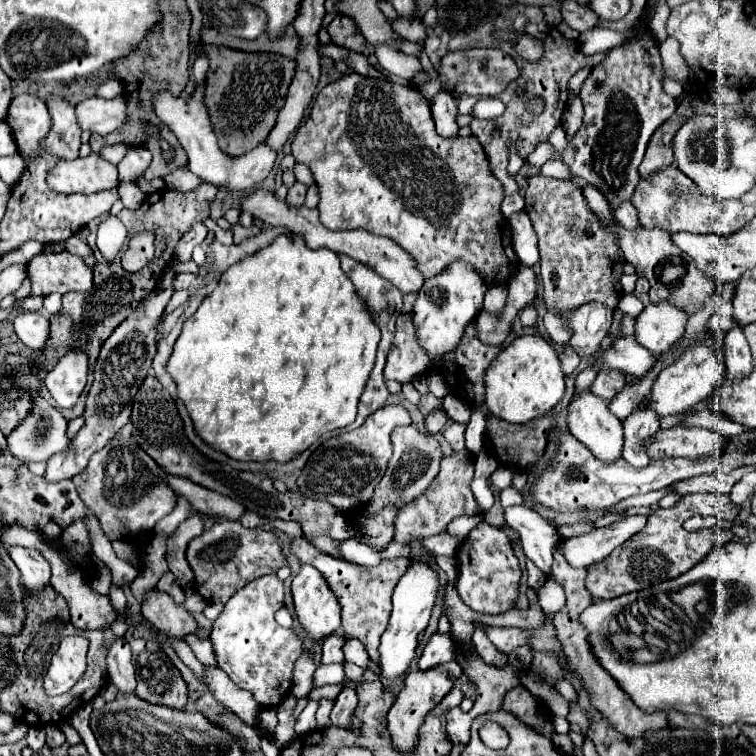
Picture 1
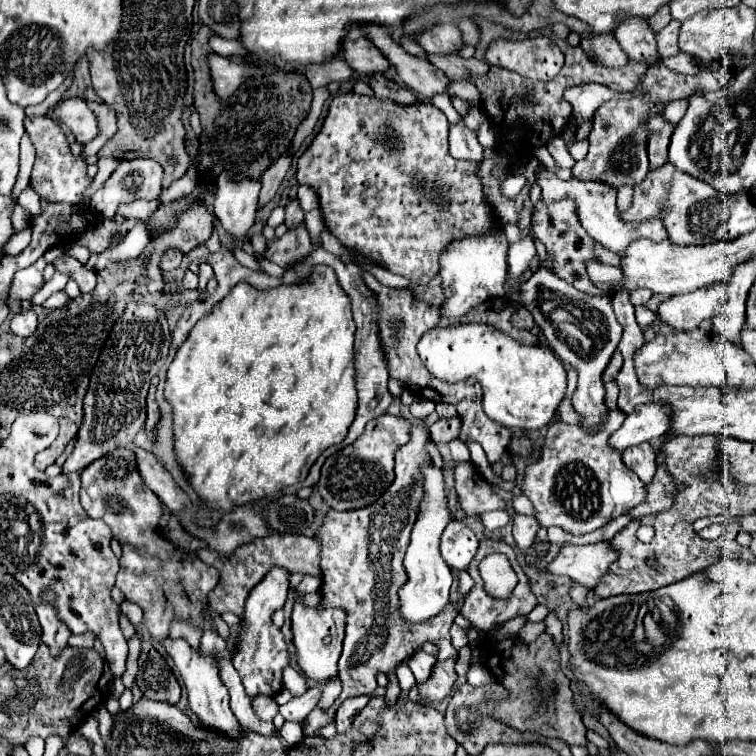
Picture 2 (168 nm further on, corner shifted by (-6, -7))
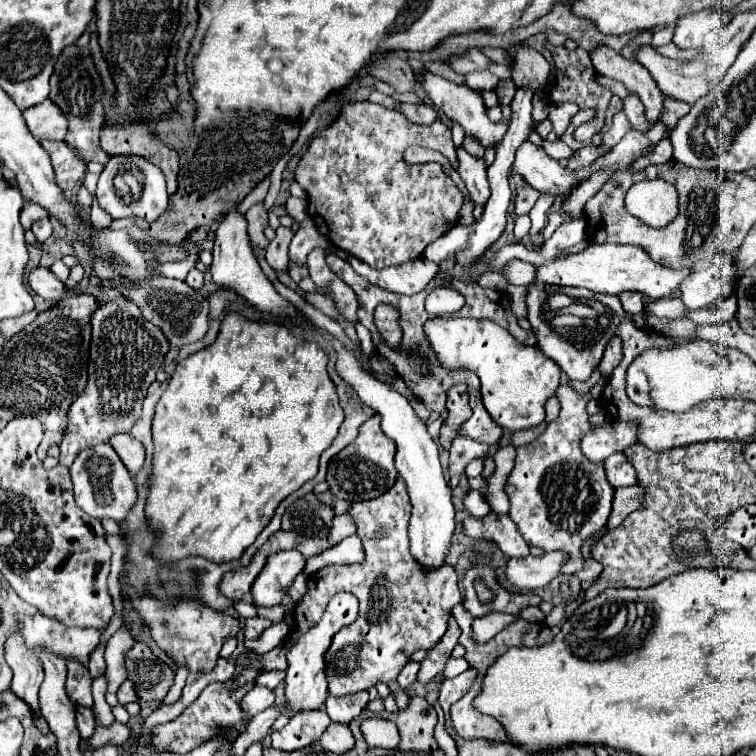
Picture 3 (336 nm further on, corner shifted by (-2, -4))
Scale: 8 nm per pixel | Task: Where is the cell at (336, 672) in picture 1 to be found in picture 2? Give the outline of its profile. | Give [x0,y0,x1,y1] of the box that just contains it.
[280,686,320,722]

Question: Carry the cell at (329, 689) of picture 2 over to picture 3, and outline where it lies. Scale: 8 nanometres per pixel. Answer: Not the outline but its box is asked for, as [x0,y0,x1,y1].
[270,707,330,751]

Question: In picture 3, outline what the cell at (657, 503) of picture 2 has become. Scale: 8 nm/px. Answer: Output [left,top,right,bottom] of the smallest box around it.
[608,485,644,529]

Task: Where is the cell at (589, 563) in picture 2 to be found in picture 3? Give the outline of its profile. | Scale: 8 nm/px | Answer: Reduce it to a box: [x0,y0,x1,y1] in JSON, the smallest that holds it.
[506,551,566,589]

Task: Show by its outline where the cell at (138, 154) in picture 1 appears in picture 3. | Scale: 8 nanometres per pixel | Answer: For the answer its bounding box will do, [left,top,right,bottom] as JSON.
[96,155,168,221]

